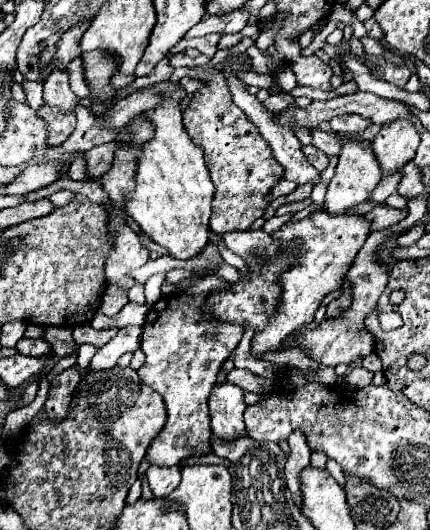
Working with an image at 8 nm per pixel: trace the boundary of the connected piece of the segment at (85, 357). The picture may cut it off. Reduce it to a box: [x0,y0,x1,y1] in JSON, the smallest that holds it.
[77,344,97,370]

